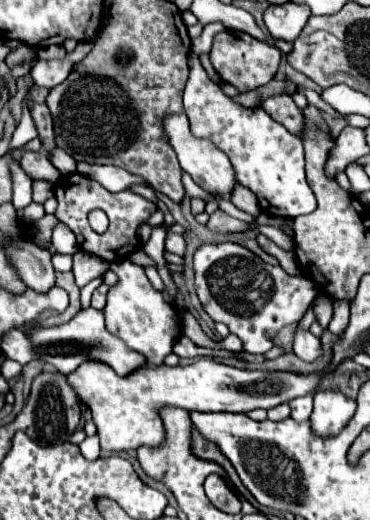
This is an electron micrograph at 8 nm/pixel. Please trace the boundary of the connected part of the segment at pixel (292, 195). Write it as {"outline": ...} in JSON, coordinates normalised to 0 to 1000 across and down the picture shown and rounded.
{"outline":[[[514,104],[514,150],[497,173],[497,215],[514,231],[519,258],[578,273],[578,281],[622,304],[638,346],[692,373],[714,412],[789,423],[854,404],[854,381],[822,338],[816,265],[784,258],[708,208],[654,208],[627,196],[627,188],[600,177],[595,162],[562,150],[530,104]]]}

